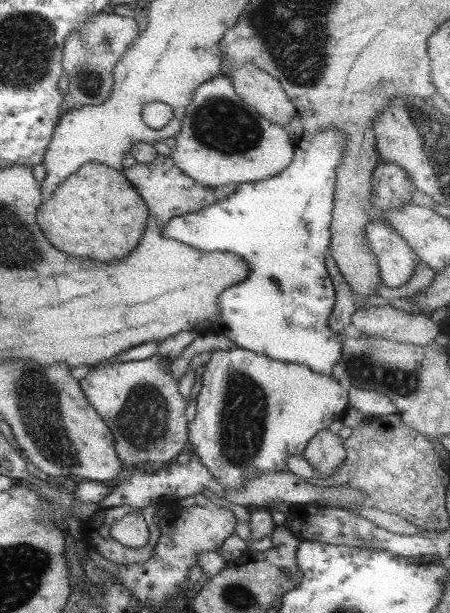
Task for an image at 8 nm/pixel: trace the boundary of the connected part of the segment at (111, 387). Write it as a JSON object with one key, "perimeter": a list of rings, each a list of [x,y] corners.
{"perimeter":[[[152,355],[151,357],[143,360],[132,360],[127,362],[119,362],[118,364],[106,365],[99,370],[96,368],[93,372],[89,372],[86,377],[79,380],[80,388],[87,398],[87,401],[94,407],[94,410],[98,413],[98,416],[105,422],[105,425],[110,429],[113,438],[113,447],[119,463],[122,468],[130,470],[131,468],[140,467],[144,462],[166,462],[170,458],[176,457],[181,452],[187,450],[187,421],[189,419],[188,411],[186,408],[192,403],[191,400],[186,400],[184,393],[180,394],[177,389],[177,380],[172,378],[170,372],[164,372],[160,368],[159,356]]]}

